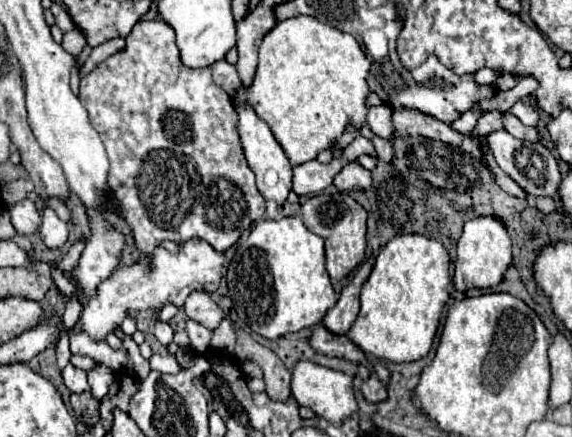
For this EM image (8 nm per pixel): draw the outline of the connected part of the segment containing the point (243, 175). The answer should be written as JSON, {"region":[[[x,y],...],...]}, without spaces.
{"region":[[[161,19],[139,21],[139,23],[135,23],[133,31],[127,35],[125,41],[127,41],[127,47],[123,51],[119,51],[113,57],[105,59],[87,77],[81,79],[79,99],[81,99],[83,107],[89,113],[91,125],[95,127],[95,131],[99,133],[103,145],[107,149],[107,157],[109,157],[109,163],[111,163],[107,185],[109,185],[109,191],[113,193],[113,197],[119,203],[121,219],[131,229],[131,235],[133,235],[133,241],[135,241],[135,249],[139,251],[139,259],[151,257],[151,251],[155,251],[155,247],[159,247],[163,241],[187,243],[187,239],[203,239],[211,247],[215,247],[215,251],[223,253],[233,243],[237,243],[237,239],[241,237],[241,227],[249,229],[251,223],[259,221],[263,217],[263,213],[265,213],[265,211],[257,211],[255,175],[247,167],[247,161],[245,161],[245,155],[243,155],[243,145],[241,145],[241,139],[239,139],[239,133],[237,133],[239,115],[235,111],[235,105],[233,105],[231,97],[211,79],[211,71],[207,67],[205,69],[189,69],[189,67],[185,67],[179,61],[179,49],[175,45],[175,31],[165,21],[161,21]]]}

